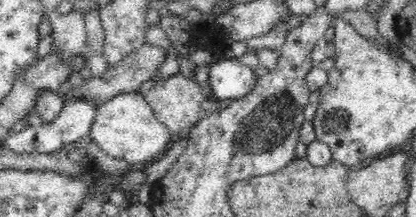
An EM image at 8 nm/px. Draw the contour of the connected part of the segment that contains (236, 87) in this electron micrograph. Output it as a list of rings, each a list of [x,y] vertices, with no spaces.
[[[222,54],[209,66],[209,87],[217,100],[236,100],[247,95],[257,83],[254,69],[240,62],[240,58],[225,58]]]

